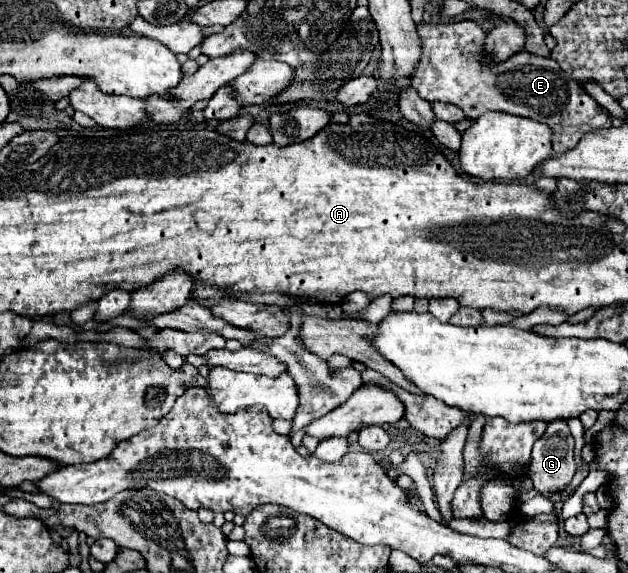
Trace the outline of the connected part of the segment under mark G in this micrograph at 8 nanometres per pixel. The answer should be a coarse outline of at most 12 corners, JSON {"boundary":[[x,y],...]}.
{"boundary":[[551,422],[535,442],[529,478],[553,504],[575,474],[567,422]]}

